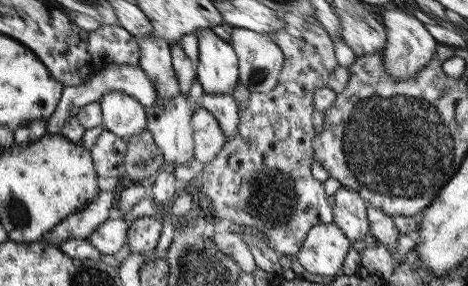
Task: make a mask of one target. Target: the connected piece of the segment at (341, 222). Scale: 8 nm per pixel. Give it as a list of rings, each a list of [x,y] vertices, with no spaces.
[[[340,186],[334,193],[334,204],[332,205],[332,220],[339,228],[339,231],[349,240],[349,243],[361,241],[369,229],[369,223],[366,219],[367,203],[356,193]]]

